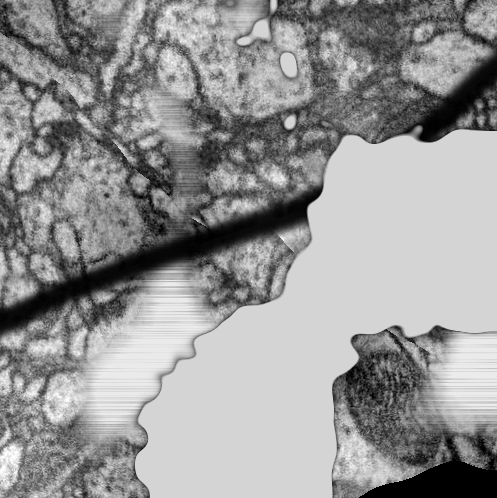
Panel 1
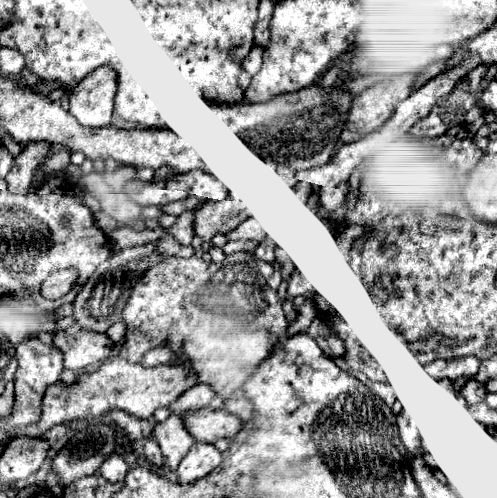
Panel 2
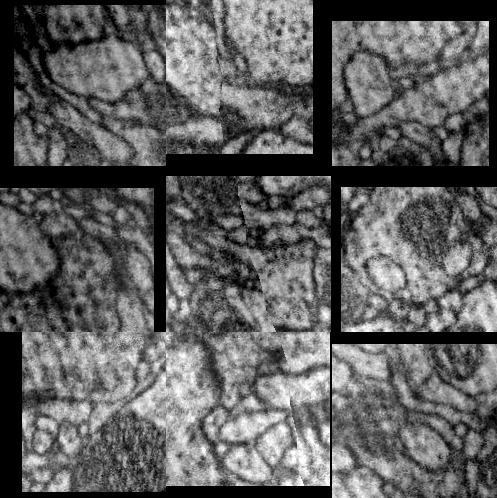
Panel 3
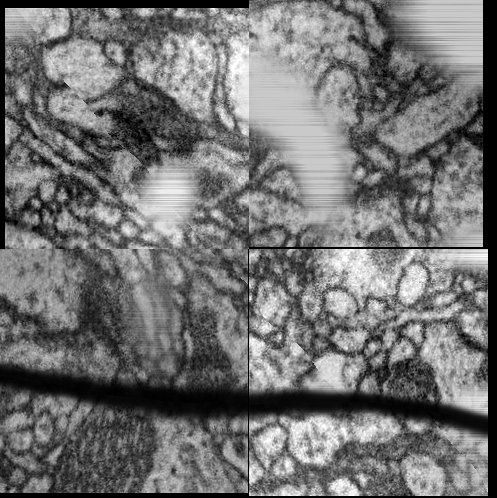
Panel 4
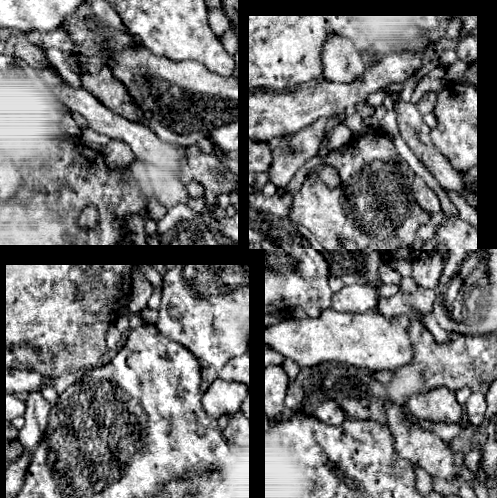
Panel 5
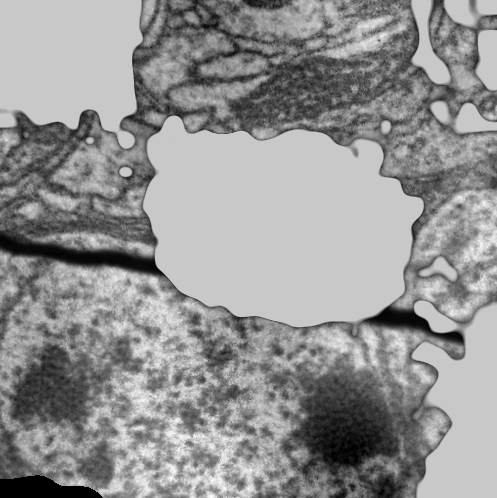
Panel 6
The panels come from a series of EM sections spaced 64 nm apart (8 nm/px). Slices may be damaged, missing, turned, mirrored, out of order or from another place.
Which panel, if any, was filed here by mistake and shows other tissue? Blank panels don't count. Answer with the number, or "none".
6

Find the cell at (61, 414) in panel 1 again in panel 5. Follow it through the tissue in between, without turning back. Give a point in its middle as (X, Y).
(440, 406)

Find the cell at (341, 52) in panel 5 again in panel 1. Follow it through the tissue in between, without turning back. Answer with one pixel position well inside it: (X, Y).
(174, 77)

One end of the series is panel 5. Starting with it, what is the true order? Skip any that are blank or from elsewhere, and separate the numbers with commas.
5, 2, 3, 4, 1

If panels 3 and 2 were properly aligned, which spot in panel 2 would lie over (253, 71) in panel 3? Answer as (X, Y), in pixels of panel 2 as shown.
(235, 89)

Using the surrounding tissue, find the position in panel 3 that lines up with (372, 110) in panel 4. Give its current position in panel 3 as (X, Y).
(397, 85)

